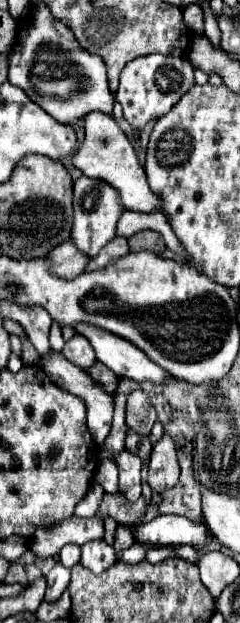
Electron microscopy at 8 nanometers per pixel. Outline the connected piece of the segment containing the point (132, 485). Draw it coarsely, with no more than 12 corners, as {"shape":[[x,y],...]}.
{"shape":[[122,451],[120,493],[128,501],[142,495],[140,457]]}

